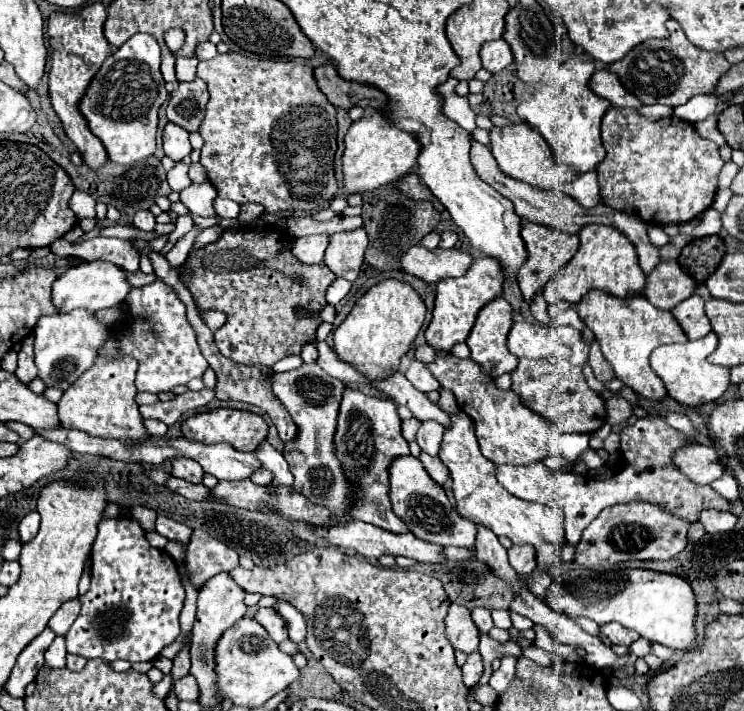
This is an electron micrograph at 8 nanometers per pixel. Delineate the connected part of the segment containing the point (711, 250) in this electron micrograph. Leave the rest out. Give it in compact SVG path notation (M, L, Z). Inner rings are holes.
M710 235L690 241L682 249L678 263L696 281L696 285L702 285L718 269L724 255L726 255L724 239L720 235Z

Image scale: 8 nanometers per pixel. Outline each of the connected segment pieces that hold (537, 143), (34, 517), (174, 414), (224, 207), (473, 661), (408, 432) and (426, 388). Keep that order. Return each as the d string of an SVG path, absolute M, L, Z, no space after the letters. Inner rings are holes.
M512 123L504 127L494 127L488 133L490 133L490 151L498 167L506 175L518 181L526 181L538 189L554 189L560 183L568 183L576 179L576 173L572 173L572 169L564 169L564 165L556 165L556 161L552 161L552 155L550 155L552 151L548 149L548 143L528 123Z
M38 511L28 513L28 515L20 521L20 527L18 527L18 531L20 531L20 541L22 541L22 543L32 541L34 535L38 533L38 527L40 527L40 515L38 515Z
M202 389L198 393L186 391L182 395L176 395L170 401L158 401L154 405L142 405L140 413L142 413L142 417L150 417L150 419L158 419L166 425L174 425L184 413L200 409L200 407L208 405L212 399L214 399L214 391L210 391L210 389Z
M216 197L214 199L214 211L221 218L234 219L237 217L237 203L228 201L228 199L222 199L222 197Z
M478 651L470 653L466 663L462 665L462 679L464 679L464 685L466 687L472 687L480 681L482 677L482 671L484 671L484 663L482 663L482 655Z
M404 419L402 421L402 435L404 439L410 443L414 441L414 435L416 435L416 429L420 427L420 421L418 419Z
M412 361L412 365L406 371L406 379L422 393L430 393L430 391L438 391L440 383L438 379L428 371L426 365L422 365L420 361Z

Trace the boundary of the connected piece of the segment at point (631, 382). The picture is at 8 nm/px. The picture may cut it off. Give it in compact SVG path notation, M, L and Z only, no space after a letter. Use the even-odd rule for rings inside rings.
M586 293L584 301L578 305L578 315L586 323L588 329L592 329L596 341L602 347L602 355L612 365L616 379L620 379L626 387L630 387L634 393L642 395L650 401L662 401L666 395L664 383L652 373L650 369L650 353L664 343L684 343L688 341L684 337L684 331L680 329L678 321L672 317L670 311L656 309L652 303L646 301L642 293L618 299L608 297L608 293Z

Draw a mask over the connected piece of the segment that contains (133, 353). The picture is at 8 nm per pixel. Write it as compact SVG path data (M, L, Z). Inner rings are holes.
M156 279L150 285L132 289L132 293L128 293L126 309L126 323L122 325L122 329L112 331L104 349L100 349L100 355L134 357L138 361L138 391L170 391L176 385L186 385L190 379L204 375L208 363L204 361L204 355L200 353L196 343L196 333L186 319L186 307L172 287ZM126 329L130 331L126 333Z

